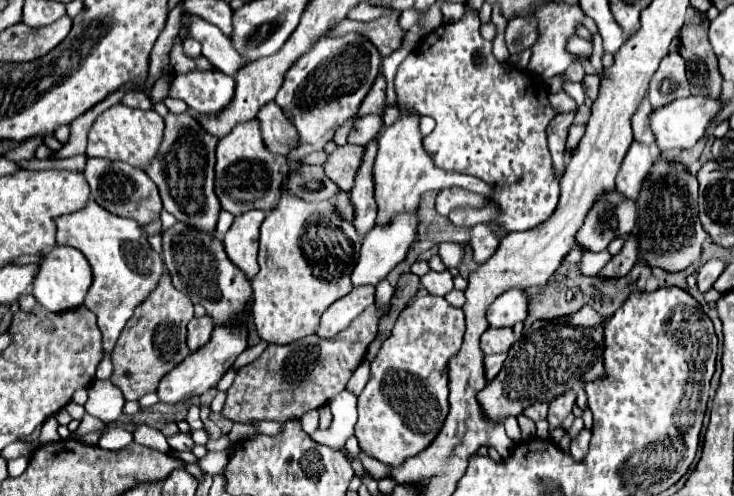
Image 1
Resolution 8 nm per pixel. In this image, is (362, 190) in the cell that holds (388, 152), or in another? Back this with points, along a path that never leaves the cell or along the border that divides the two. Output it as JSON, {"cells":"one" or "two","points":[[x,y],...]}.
{"cells":"two","points":[[376,226],[378,205],[375,199],[375,182],[373,175],[373,167],[378,153],[378,138]]}

